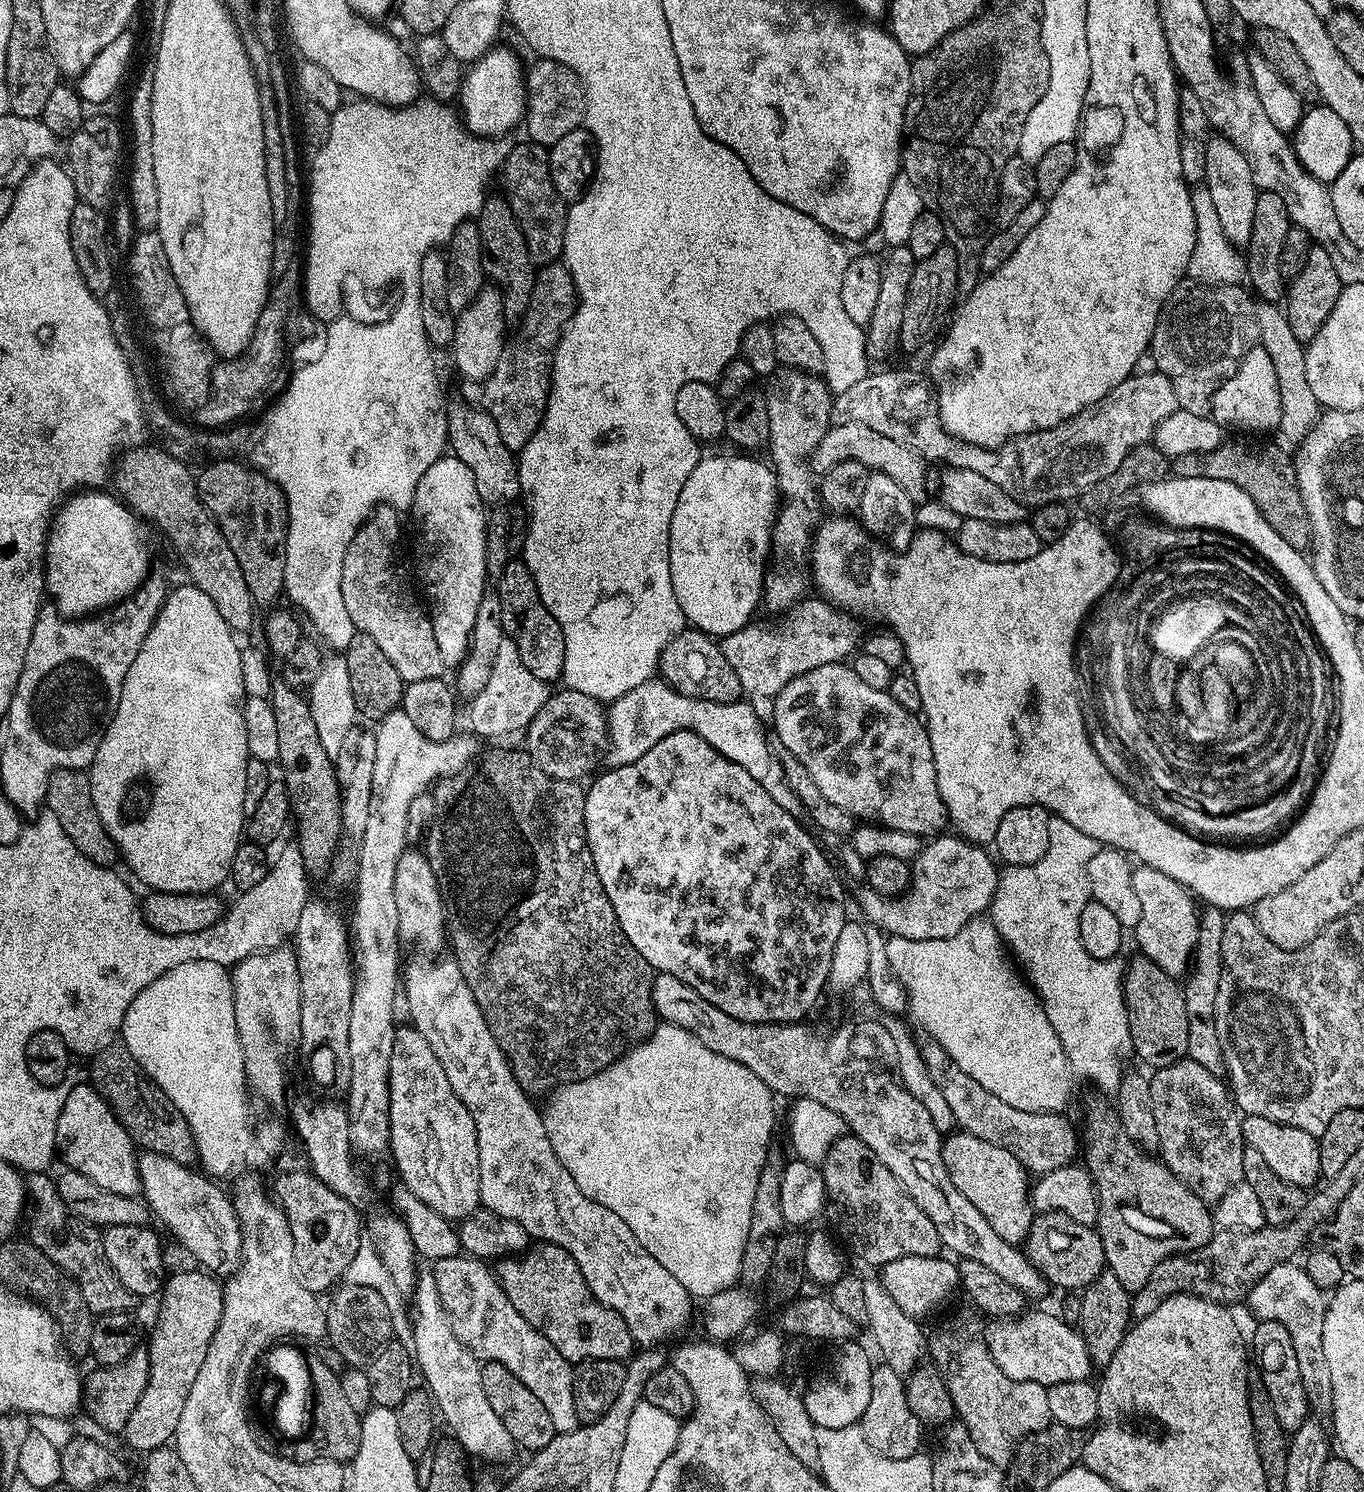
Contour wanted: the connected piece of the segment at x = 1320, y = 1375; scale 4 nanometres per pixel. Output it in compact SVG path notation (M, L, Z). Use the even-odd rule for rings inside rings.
M1296 1262L1274 1266L1258 1283L1248 1291L1246 1304L1252 1307L1257 1321L1273 1320L1282 1322L1294 1338L1294 1355L1298 1357L1298 1371L1302 1374L1302 1386L1306 1386L1306 1398L1313 1409L1332 1407L1330 1366L1326 1362L1326 1350L1322 1350L1322 1322L1326 1318L1325 1293L1306 1274L1303 1266Z

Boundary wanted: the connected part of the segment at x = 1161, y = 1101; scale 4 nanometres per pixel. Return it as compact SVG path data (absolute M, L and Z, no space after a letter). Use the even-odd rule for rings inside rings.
M1187 1058L1165 1068L1157 1068L1150 1076L1150 1102L1154 1102L1154 1123L1158 1126L1160 1139L1159 1155L1165 1166L1191 1192L1198 1194L1200 1200L1209 1206L1215 1205L1231 1188L1243 1181L1242 1154L1246 1145L1240 1125L1242 1116L1228 1084L1217 1073Z

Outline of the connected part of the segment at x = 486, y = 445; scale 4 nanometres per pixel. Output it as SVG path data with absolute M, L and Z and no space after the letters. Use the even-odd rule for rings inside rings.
M456 400L449 406L448 444L452 447L449 448L451 455L470 466L470 474L474 474L474 486L478 486L478 498L485 505L504 504L521 495L520 479L516 473L517 457L513 449L502 442L492 415L483 407L475 408L464 400Z

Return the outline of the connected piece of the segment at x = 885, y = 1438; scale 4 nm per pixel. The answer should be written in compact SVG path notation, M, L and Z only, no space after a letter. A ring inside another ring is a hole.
M880 1362L873 1367L870 1378L870 1403L867 1404L858 1427L862 1430L868 1445L880 1456L905 1460L921 1451L922 1425L914 1410L910 1410L905 1377L890 1370L886 1363Z

